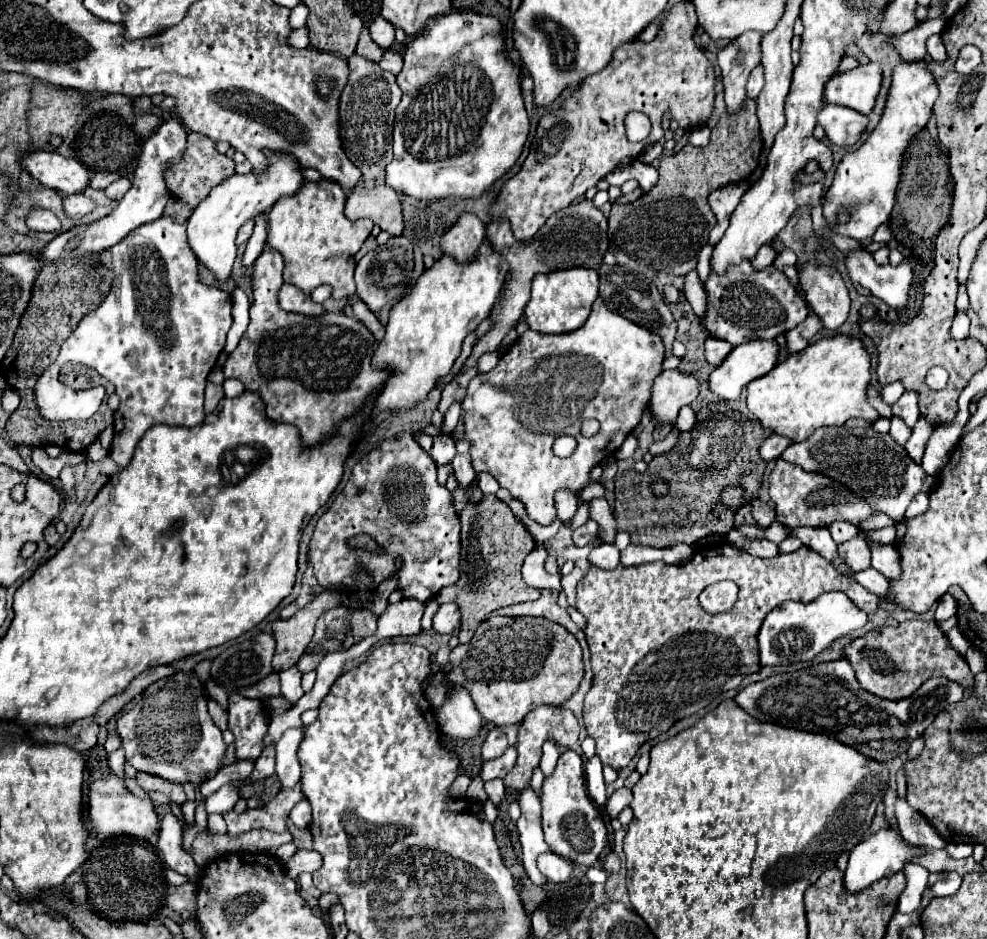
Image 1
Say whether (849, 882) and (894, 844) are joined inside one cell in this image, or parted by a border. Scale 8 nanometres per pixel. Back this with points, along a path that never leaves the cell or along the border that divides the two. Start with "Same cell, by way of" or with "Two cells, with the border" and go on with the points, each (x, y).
Same cell, by way of (866, 860)

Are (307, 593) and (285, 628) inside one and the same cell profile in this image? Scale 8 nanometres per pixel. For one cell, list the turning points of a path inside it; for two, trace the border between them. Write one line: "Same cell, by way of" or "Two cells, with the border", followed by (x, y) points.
Two cells, with the border (280, 618), (289, 619), (293, 617), (302, 607), (310, 604), (310, 601), (313, 601), (323, 589)

